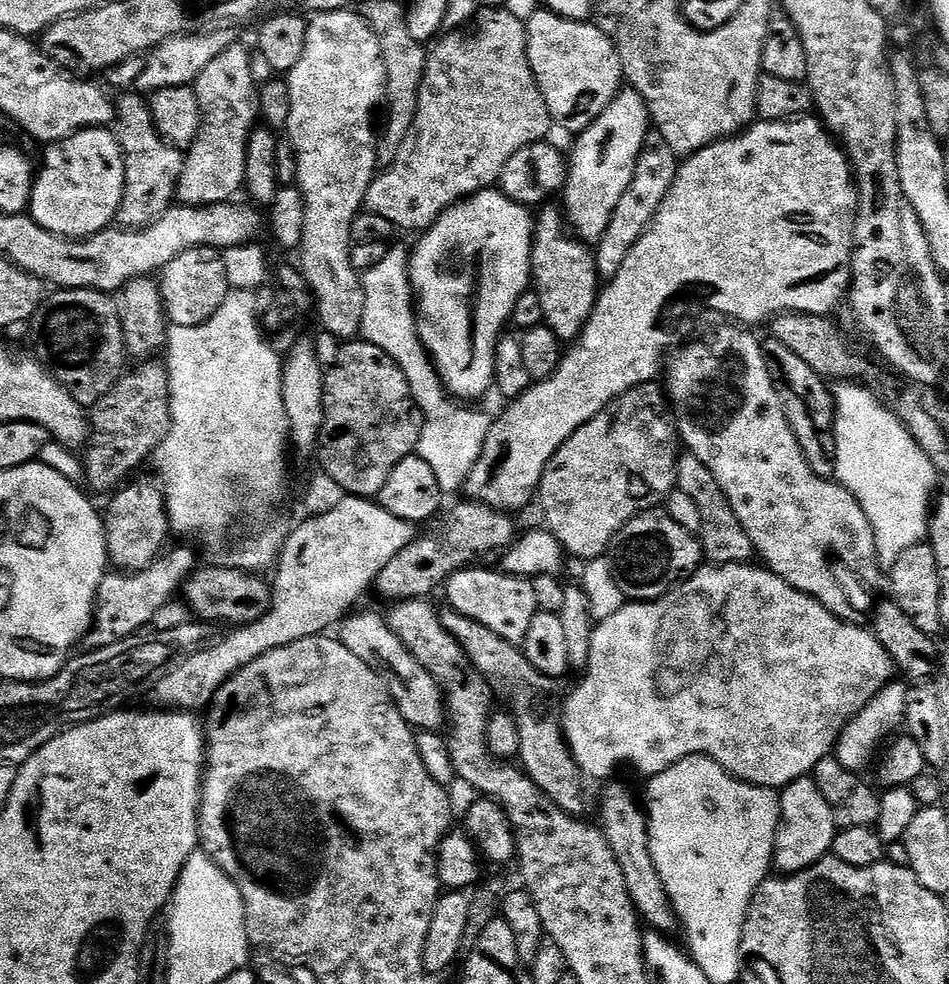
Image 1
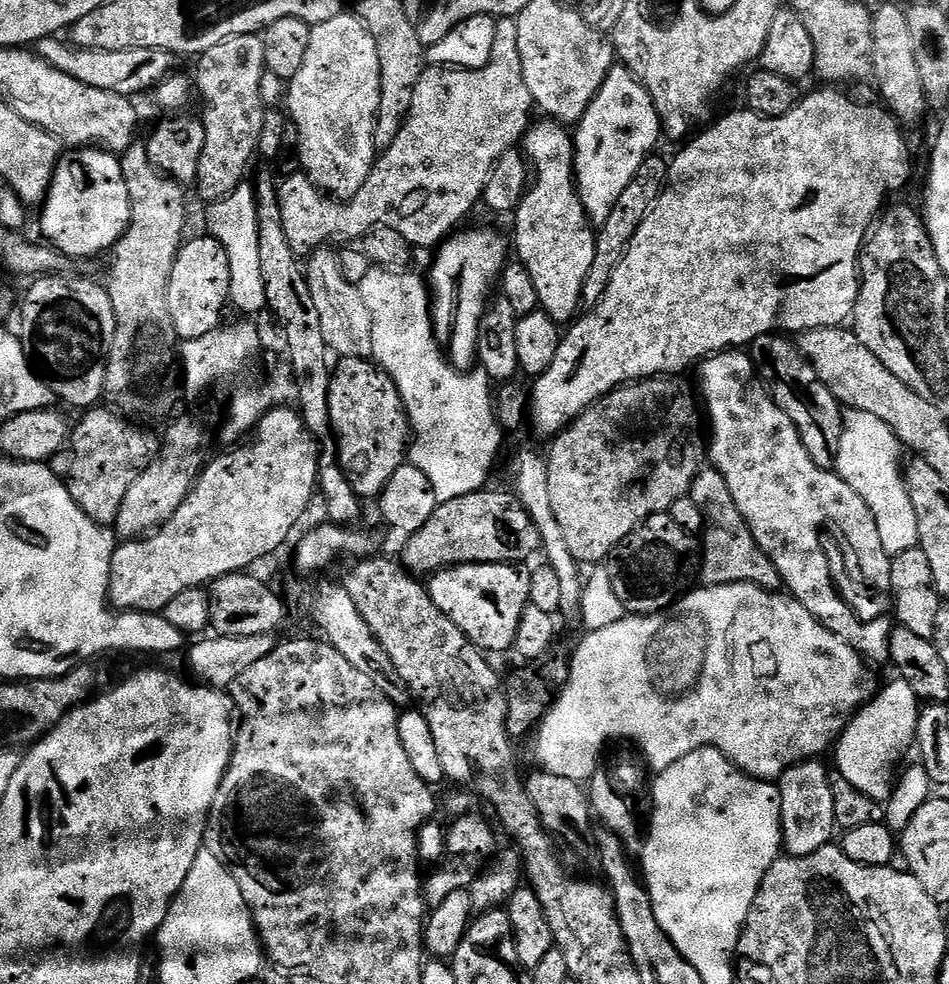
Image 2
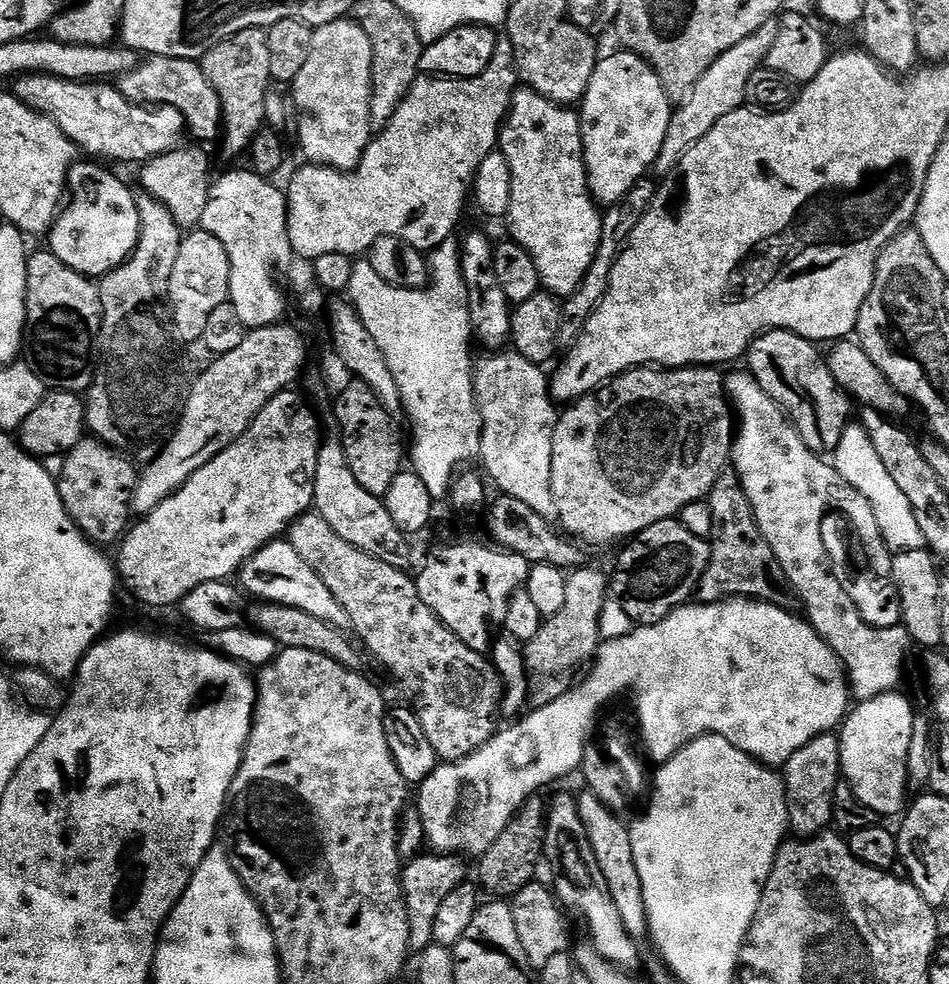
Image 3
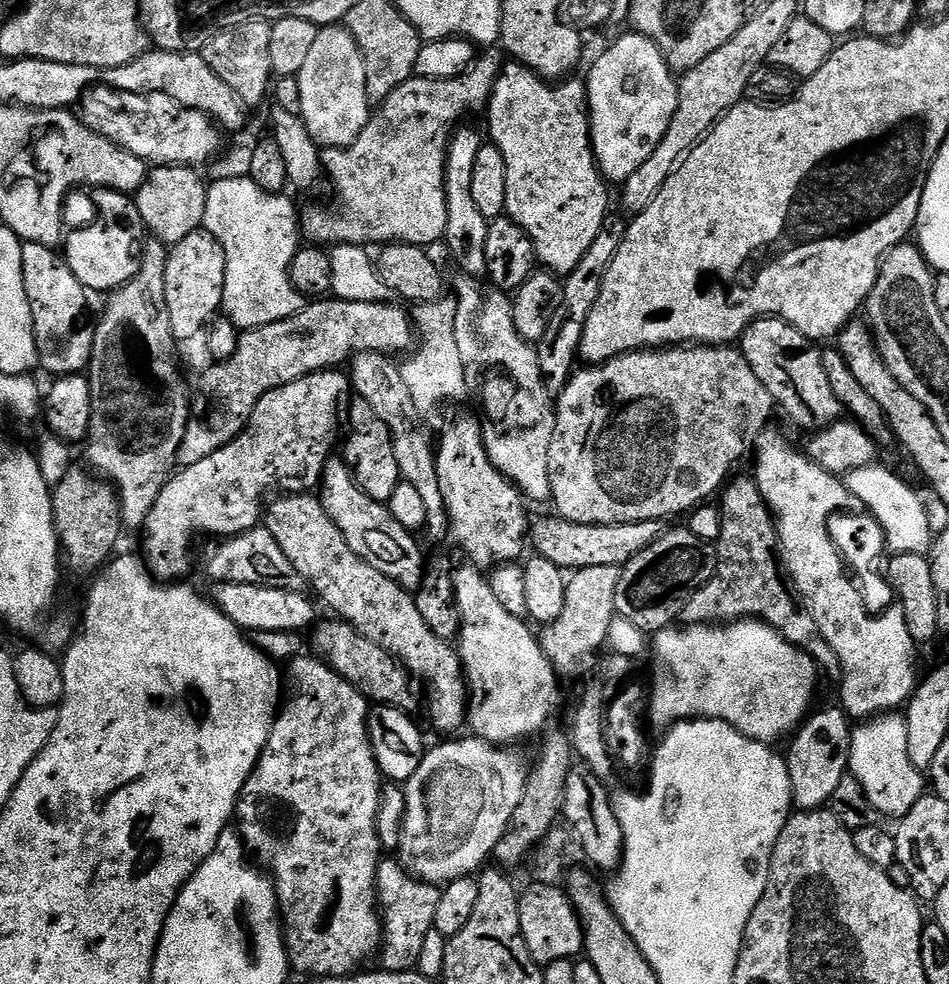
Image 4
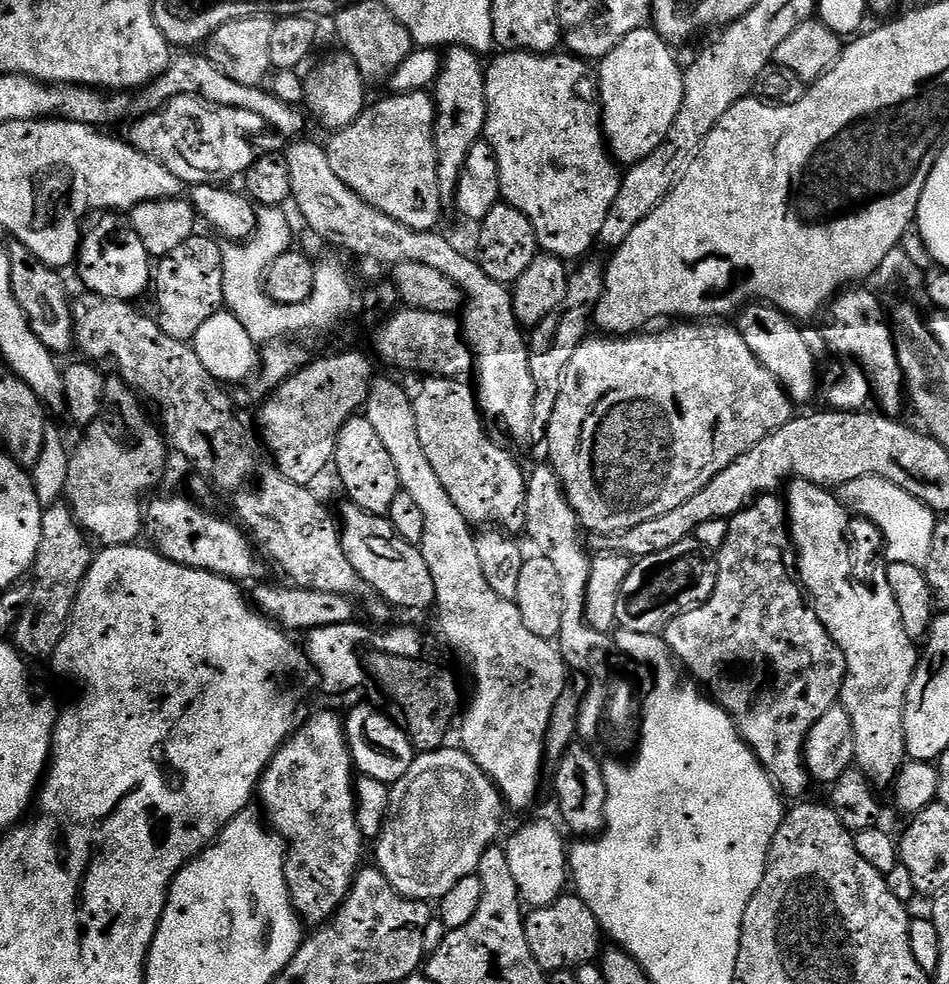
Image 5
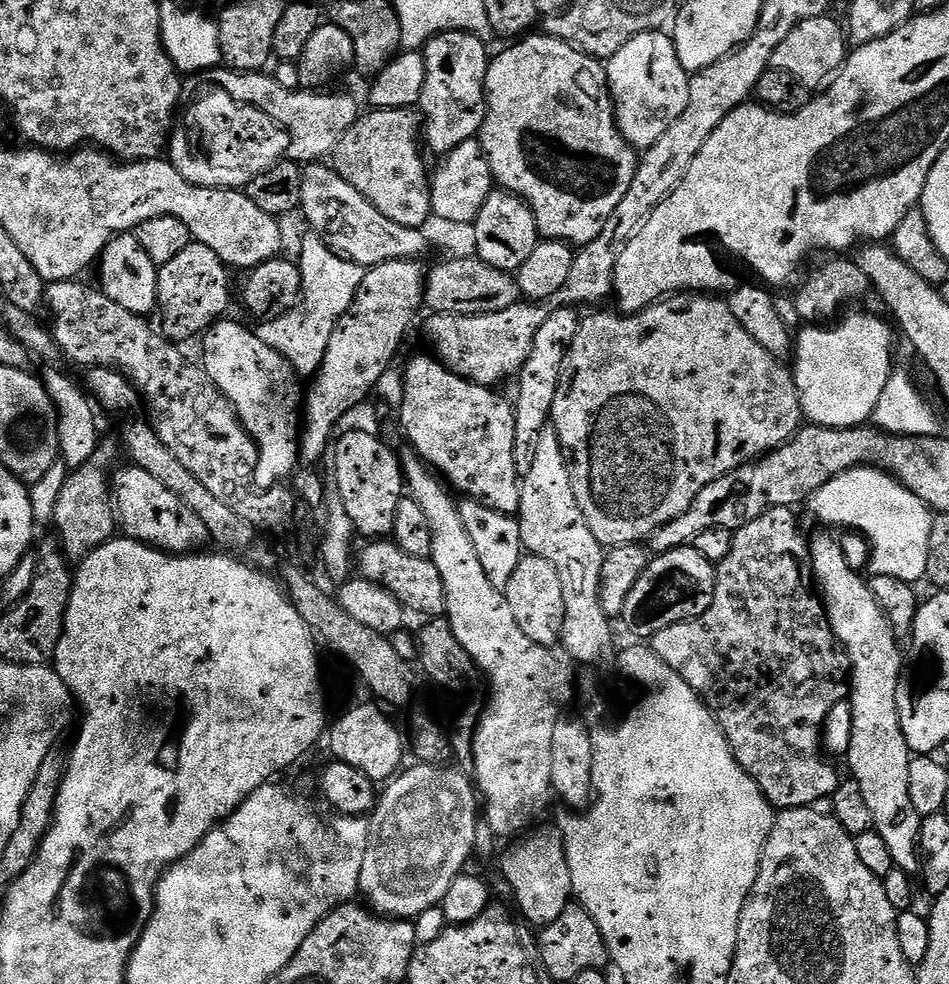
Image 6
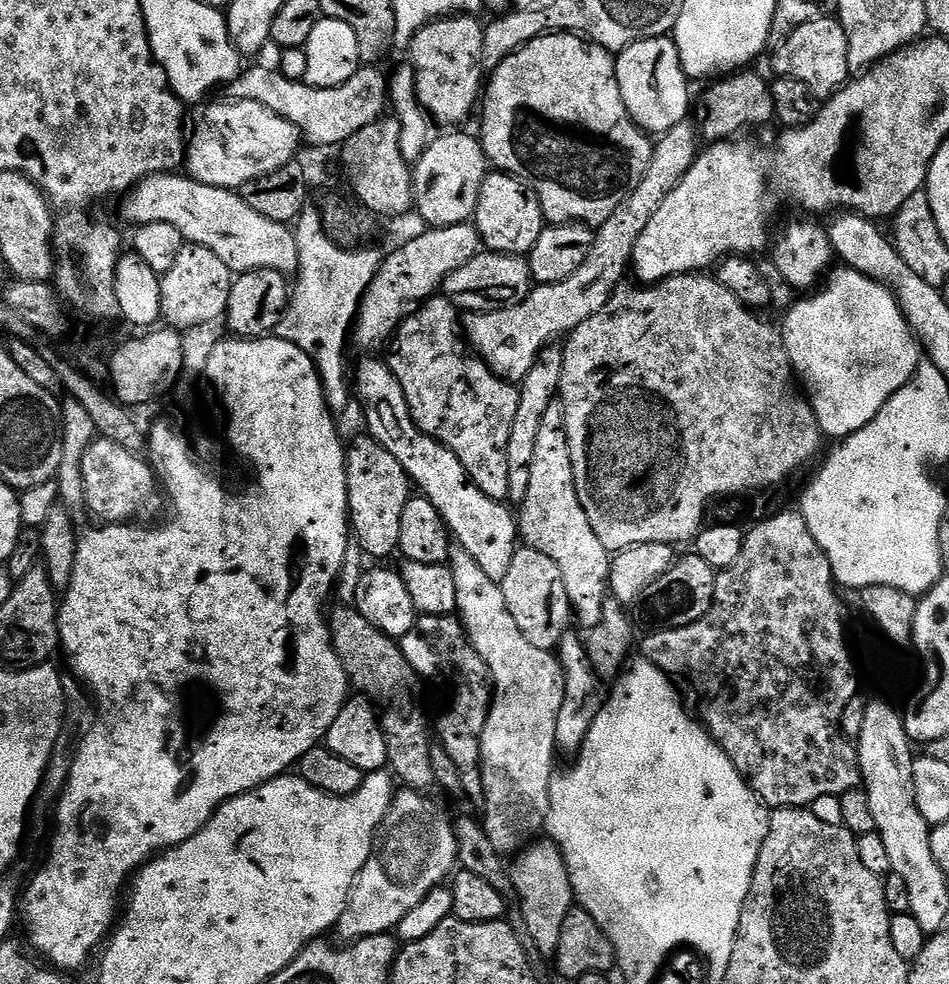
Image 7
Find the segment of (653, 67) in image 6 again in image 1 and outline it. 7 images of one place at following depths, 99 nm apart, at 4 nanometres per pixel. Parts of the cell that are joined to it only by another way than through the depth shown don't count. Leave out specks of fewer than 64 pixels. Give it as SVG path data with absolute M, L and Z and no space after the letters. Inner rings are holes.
M621 87L620 93L602 110L602 114L585 132L575 137L576 149L570 152L568 183L562 189L562 211L571 231L585 244L592 246L606 234L614 210L624 202L626 190L632 187L632 179L638 175L636 163L640 151L648 140L650 117L642 94L633 88Z

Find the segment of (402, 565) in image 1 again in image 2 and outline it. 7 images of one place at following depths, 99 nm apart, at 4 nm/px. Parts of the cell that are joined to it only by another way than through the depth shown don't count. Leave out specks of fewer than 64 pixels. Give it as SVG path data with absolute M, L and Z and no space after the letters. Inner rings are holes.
M515 491L508 492L478 492L465 494L462 498L450 498L450 502L442 502L436 505L434 514L430 514L430 522L422 526L422 530L411 533L404 544L404 557L402 563L413 576L427 578L433 572L443 568L453 568L459 564L519 564L531 558L535 552L541 551L542 545L538 526L534 526L534 518L522 506L522 502L516 497Z

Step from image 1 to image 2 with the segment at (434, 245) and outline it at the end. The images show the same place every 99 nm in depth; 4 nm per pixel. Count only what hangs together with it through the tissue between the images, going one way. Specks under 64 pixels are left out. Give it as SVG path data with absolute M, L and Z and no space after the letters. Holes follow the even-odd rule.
M472 228L469 232L459 232L449 235L435 253L432 280L430 276L430 299L436 339L446 346L446 355L453 368L468 370L477 363L478 330L484 309L490 303L488 291L497 287L500 273L509 263L510 244L492 228Z

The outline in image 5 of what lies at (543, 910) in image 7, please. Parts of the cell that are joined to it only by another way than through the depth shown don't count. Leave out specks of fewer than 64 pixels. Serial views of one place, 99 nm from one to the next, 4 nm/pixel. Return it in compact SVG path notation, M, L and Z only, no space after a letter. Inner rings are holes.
M536 818L516 831L505 843L505 856L509 859L514 882L517 883L521 901L532 908L544 908L563 895L568 882L567 843L565 837L543 820Z

